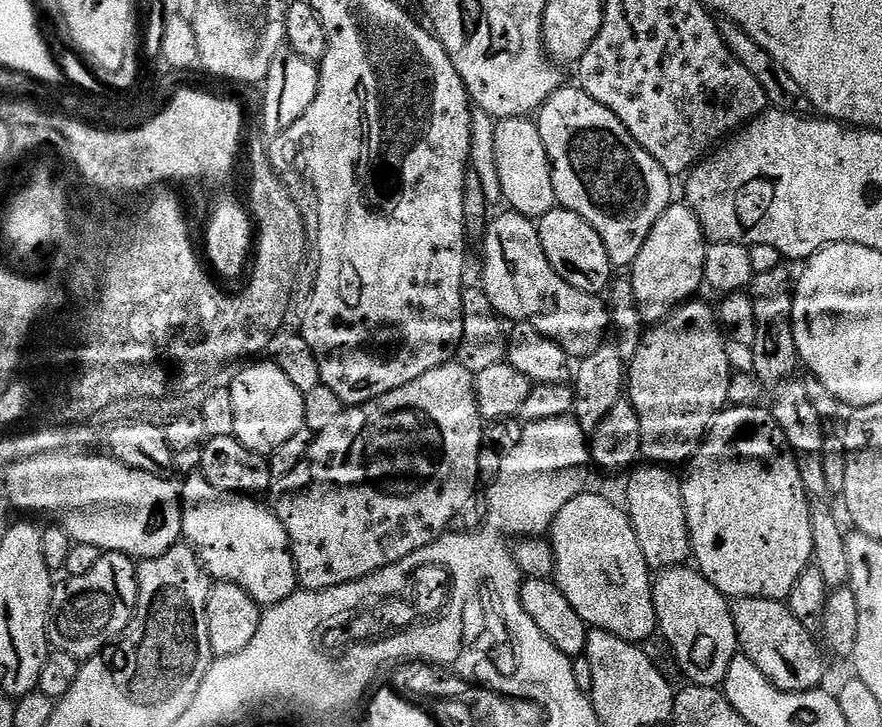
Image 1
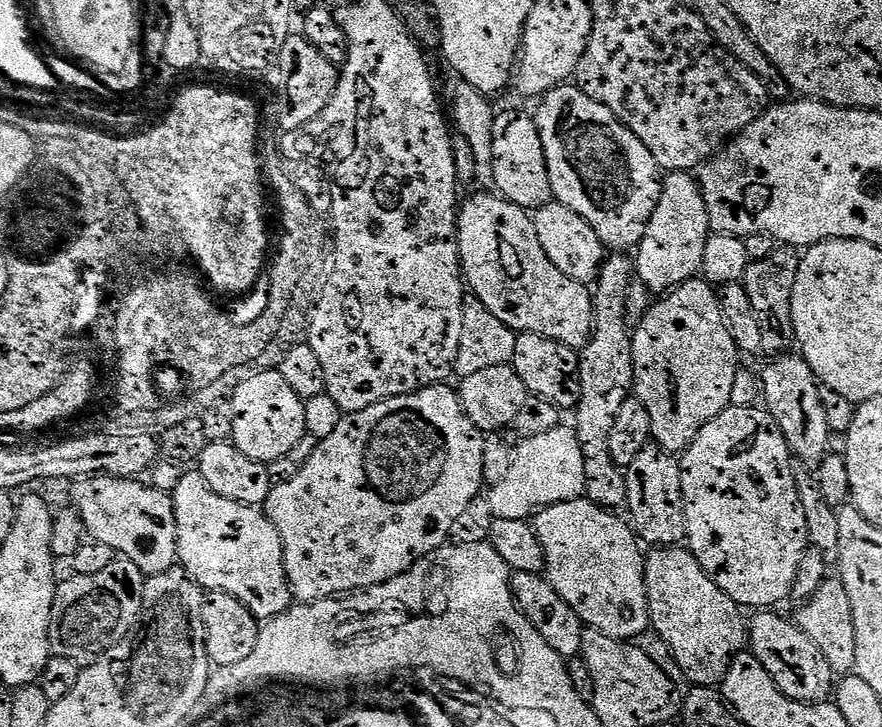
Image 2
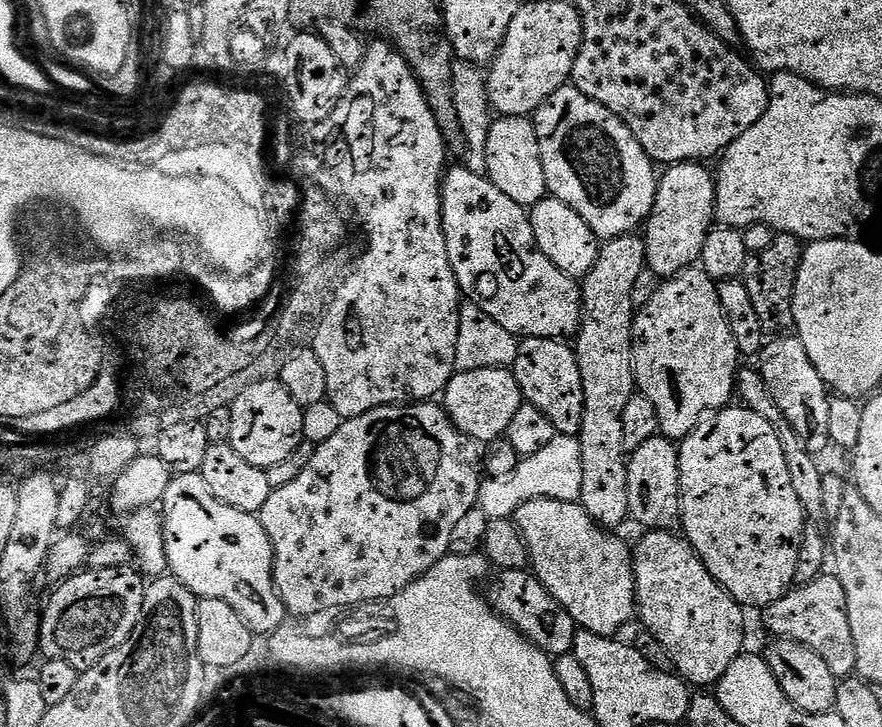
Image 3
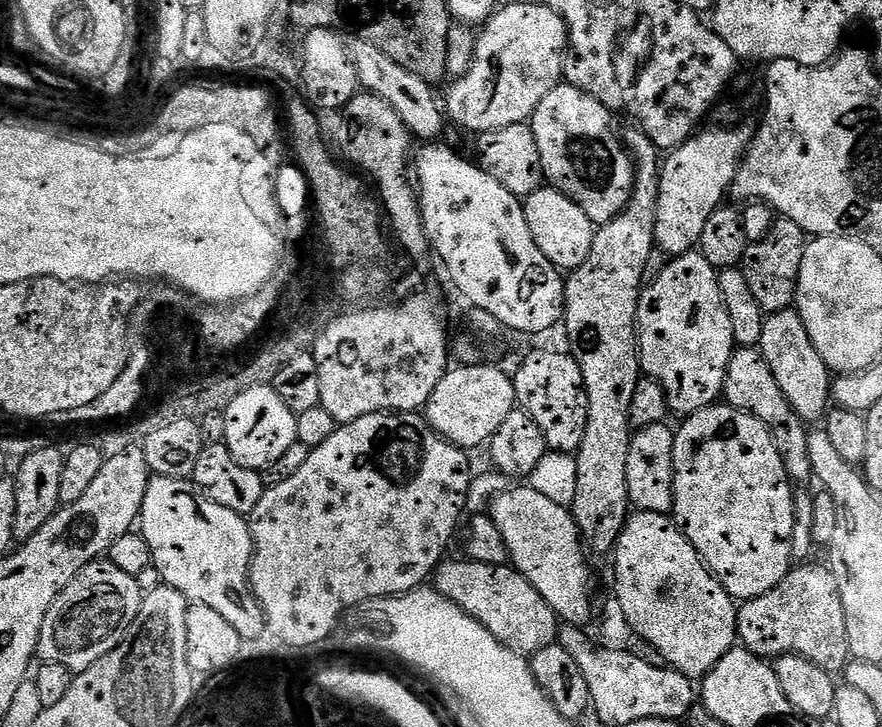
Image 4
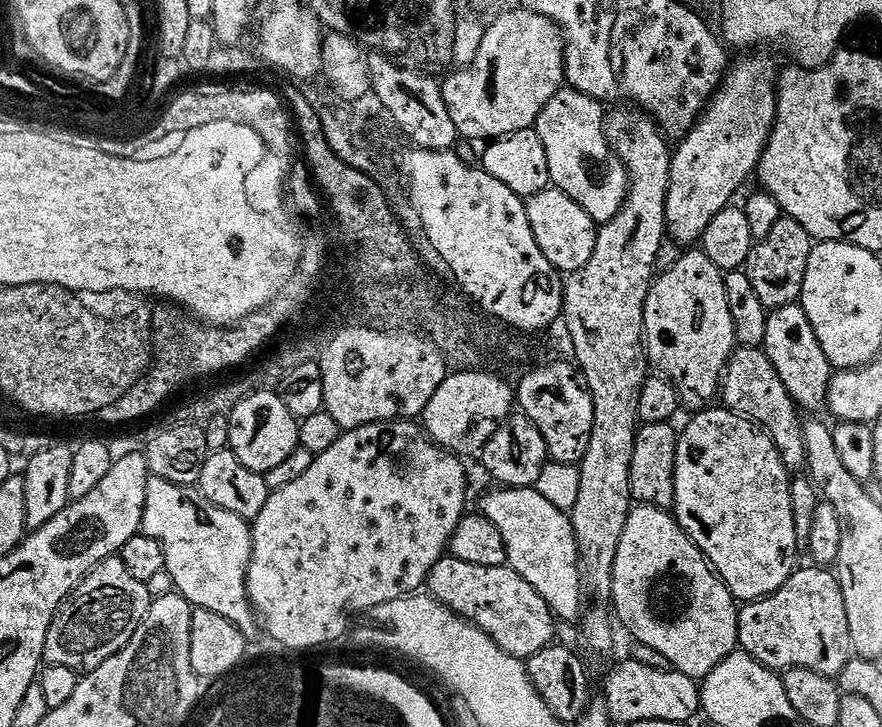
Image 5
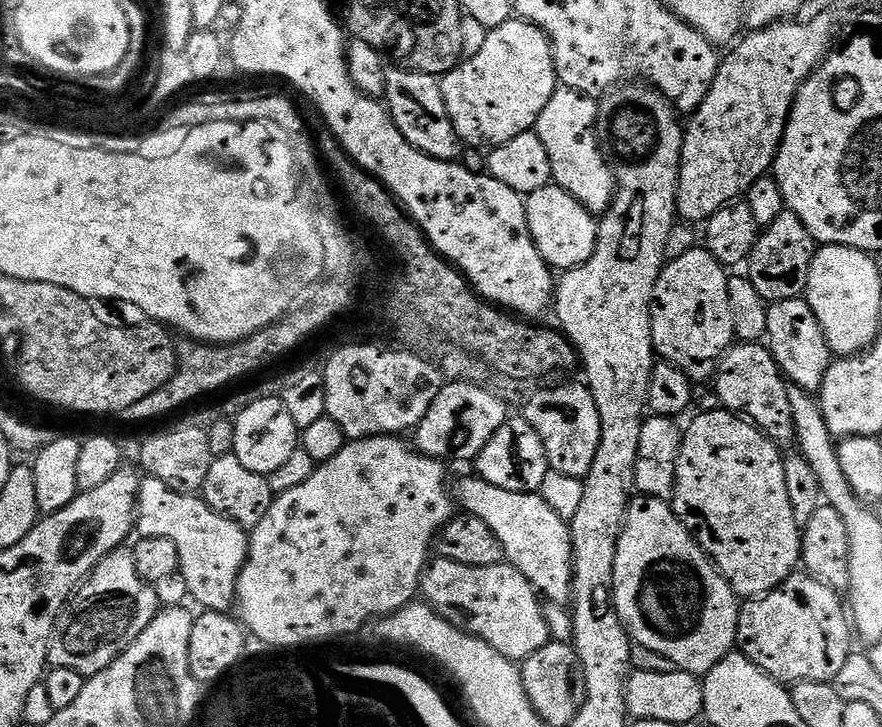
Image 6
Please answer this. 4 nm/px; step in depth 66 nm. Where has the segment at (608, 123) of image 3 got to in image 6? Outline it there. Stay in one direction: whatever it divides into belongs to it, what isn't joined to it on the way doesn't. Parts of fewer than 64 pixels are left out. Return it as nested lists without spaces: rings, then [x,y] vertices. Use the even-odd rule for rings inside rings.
[[[557,87],[550,102],[546,102],[546,110],[542,110],[534,131],[542,138],[546,154],[550,154],[555,187],[567,190],[588,212],[603,214],[616,197],[617,187],[613,169],[596,140],[597,107],[593,97],[583,96],[572,88]]]

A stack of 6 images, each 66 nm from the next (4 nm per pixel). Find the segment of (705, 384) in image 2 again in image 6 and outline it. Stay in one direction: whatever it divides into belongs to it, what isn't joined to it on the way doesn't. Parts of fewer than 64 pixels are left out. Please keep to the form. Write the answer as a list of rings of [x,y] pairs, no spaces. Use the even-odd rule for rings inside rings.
[[[703,247],[692,248],[677,260],[669,259],[660,269],[660,277],[652,295],[652,343],[651,347],[661,361],[672,364],[692,382],[713,379],[721,356],[732,347],[736,331],[730,314],[730,294],[725,265],[720,264]]]

